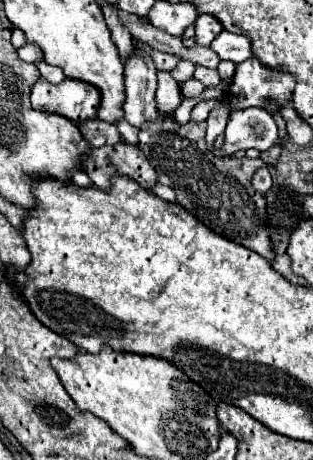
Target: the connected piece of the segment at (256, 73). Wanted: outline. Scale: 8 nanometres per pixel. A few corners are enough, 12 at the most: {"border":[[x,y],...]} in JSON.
{"border":[[258,58],[236,64],[230,112],[280,112],[292,100],[290,72]]}

